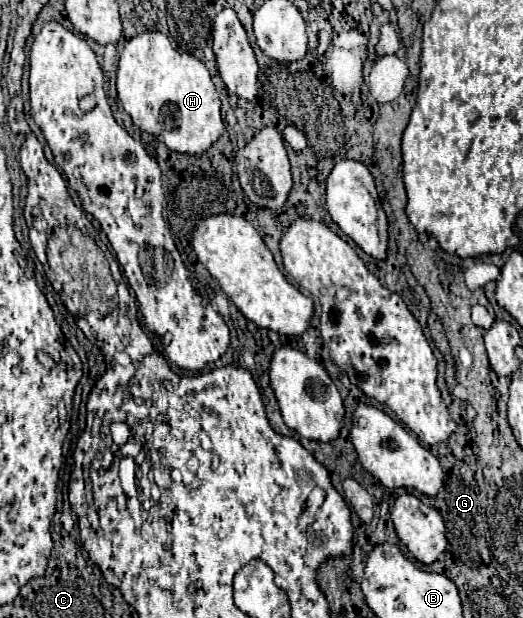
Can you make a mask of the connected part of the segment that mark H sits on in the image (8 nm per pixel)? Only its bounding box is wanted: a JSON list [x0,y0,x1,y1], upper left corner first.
[116,30,224,154]

